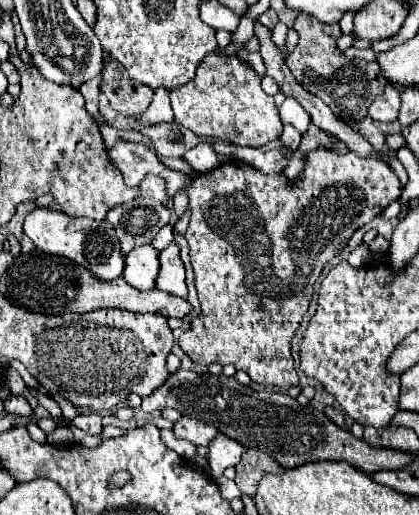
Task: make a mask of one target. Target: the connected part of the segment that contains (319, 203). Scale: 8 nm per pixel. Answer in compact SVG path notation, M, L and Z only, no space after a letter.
M118 141L108 153L114 165L122 171L126 185L140 185L148 173L156 173L164 177L168 197L180 189L186 189L190 195L192 217L184 237L190 245L202 317L194 319L190 329L180 335L178 343L182 351L200 365L234 365L236 369L246 371L250 379L260 385L298 385L298 375L290 355L290 339L302 315L308 311L314 283L326 261L336 257L348 245L350 235L378 217L394 199L400 197L402 185L392 169L378 159L362 159L354 153L338 155L326 147L318 147L308 153L304 173L296 185L292 185L292 179L284 173L264 175L244 161L222 163L218 169L198 175L188 183L184 173L164 167L156 155L140 143Z

